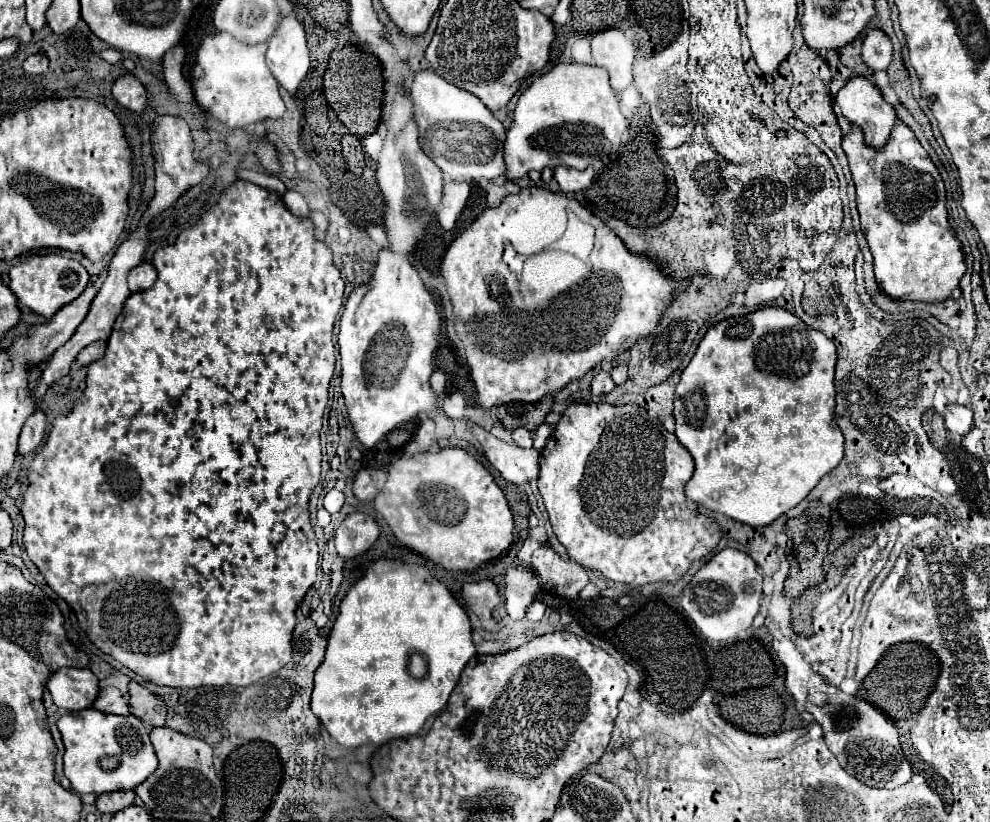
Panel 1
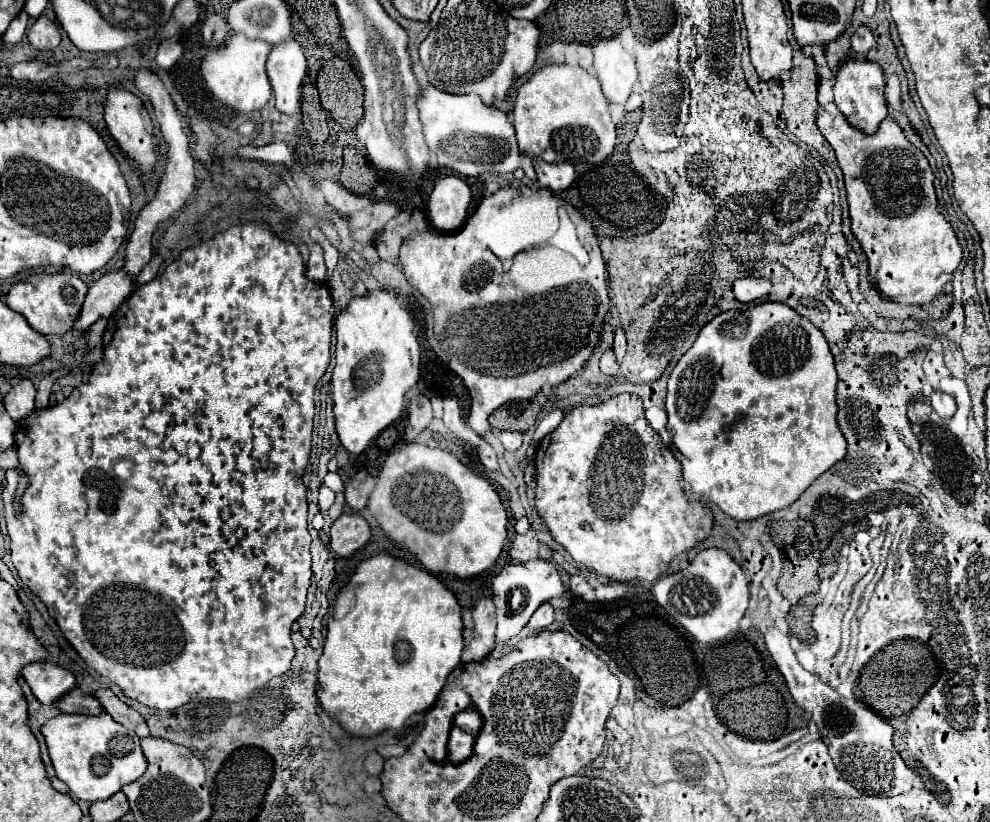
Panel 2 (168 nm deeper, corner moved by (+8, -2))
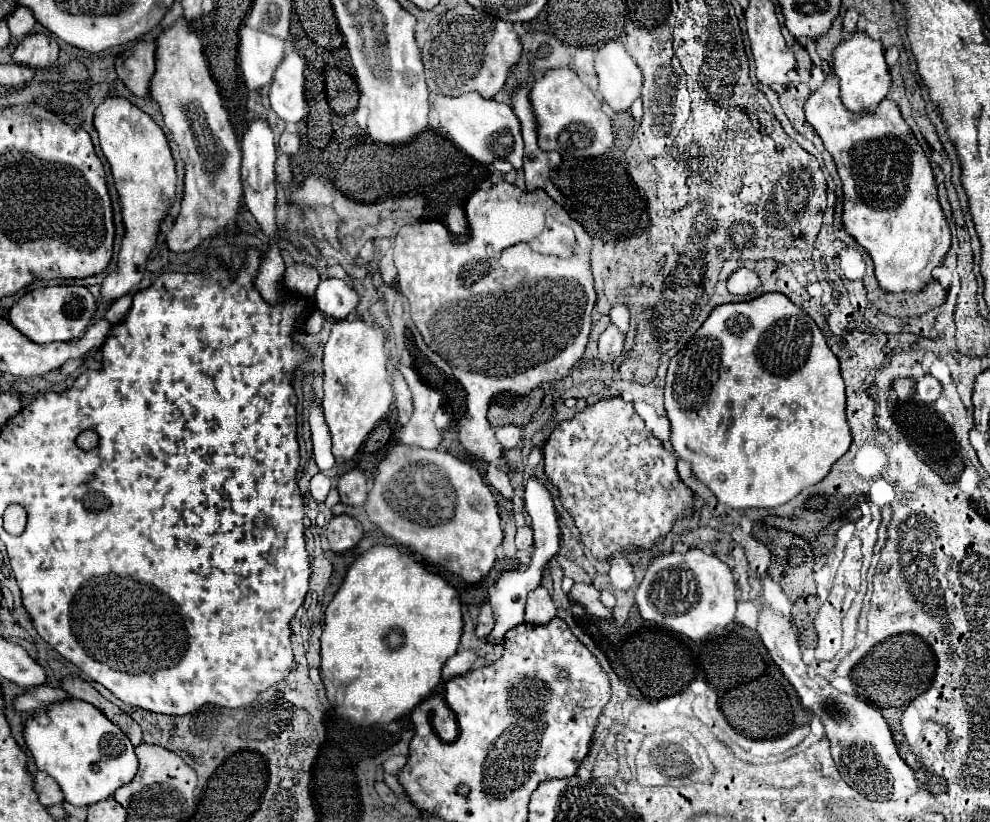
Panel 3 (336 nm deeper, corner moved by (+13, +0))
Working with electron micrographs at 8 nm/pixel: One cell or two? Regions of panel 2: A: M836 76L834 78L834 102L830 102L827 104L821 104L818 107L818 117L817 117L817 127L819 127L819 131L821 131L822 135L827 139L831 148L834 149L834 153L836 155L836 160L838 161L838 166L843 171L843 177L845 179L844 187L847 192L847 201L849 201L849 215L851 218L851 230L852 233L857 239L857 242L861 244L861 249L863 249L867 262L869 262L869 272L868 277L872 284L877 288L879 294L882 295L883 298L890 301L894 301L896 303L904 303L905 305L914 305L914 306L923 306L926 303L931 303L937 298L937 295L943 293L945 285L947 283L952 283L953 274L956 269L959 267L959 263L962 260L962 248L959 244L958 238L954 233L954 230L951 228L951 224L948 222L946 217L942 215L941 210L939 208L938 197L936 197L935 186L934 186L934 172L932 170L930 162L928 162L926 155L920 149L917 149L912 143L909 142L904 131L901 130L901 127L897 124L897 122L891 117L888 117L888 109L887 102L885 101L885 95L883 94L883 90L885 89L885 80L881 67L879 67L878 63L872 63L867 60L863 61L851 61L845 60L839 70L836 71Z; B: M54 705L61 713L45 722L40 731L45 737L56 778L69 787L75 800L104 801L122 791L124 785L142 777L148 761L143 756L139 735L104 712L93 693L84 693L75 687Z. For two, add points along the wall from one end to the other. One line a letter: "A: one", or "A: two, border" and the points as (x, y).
A: two, border (834, 101), (834, 104), (850, 124), (868, 134), (874, 132), (887, 115)
B: two, border (61, 712), (93, 715), (104, 712)

